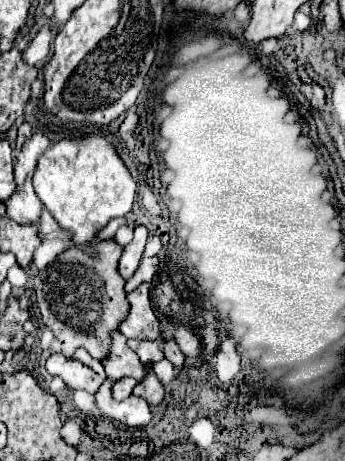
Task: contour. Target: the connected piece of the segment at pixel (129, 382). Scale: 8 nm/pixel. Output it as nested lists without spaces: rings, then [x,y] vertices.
[[[131,377],[119,379],[119,381],[113,385],[113,399],[115,399],[115,401],[127,399],[127,397],[131,395],[133,387],[135,387],[135,379],[131,379]]]

